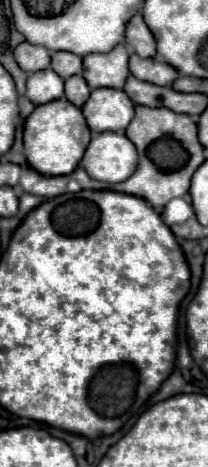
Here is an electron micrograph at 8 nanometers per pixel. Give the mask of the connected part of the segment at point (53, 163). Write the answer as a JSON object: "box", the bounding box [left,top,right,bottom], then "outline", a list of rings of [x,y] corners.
{"box":[24,99,90,177],"outline":[[[66,99],[50,101],[46,105],[38,105],[32,115],[26,119],[24,125],[24,155],[32,169],[38,169],[38,173],[46,177],[56,175],[70,175],[78,161],[82,159],[82,153],[86,151],[86,145],[90,143],[90,129],[84,121],[84,115],[78,107],[70,105]]]}

